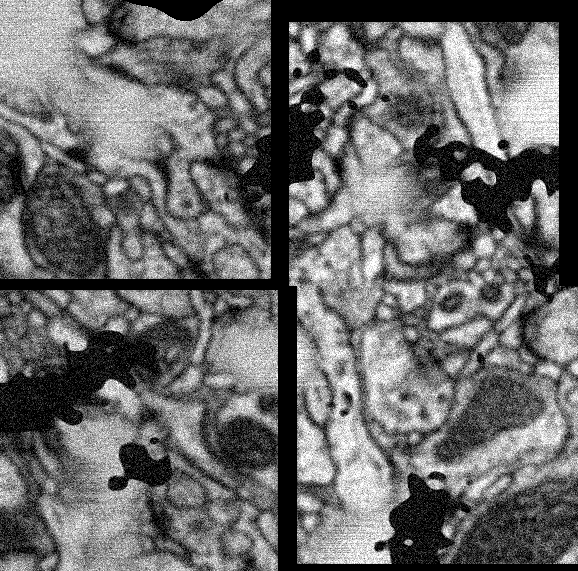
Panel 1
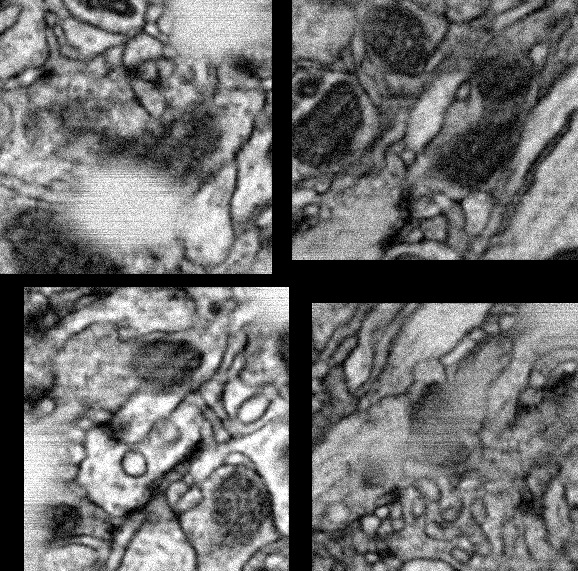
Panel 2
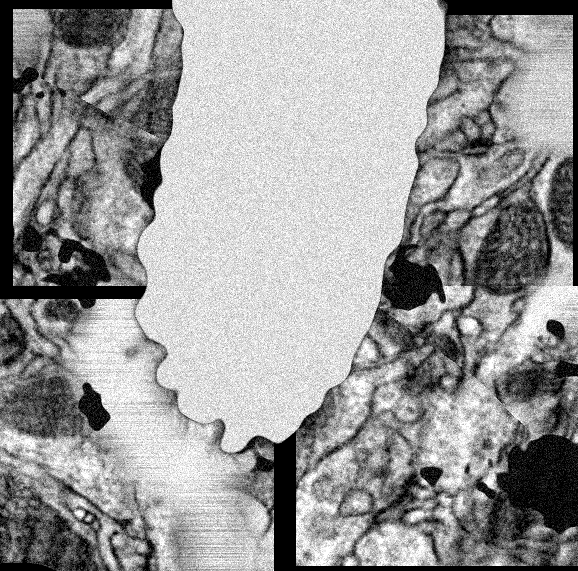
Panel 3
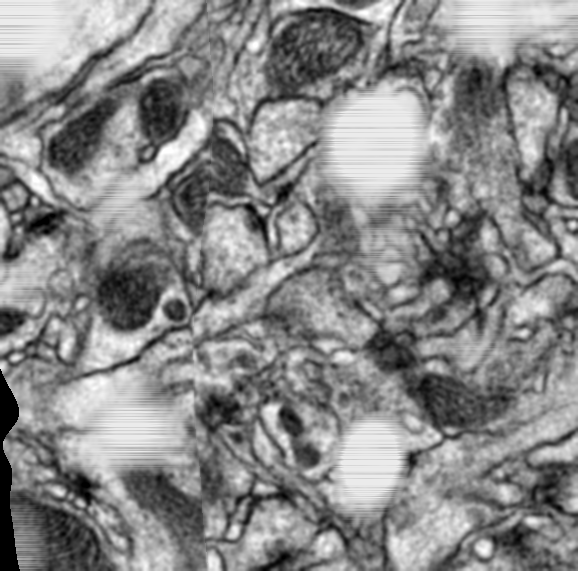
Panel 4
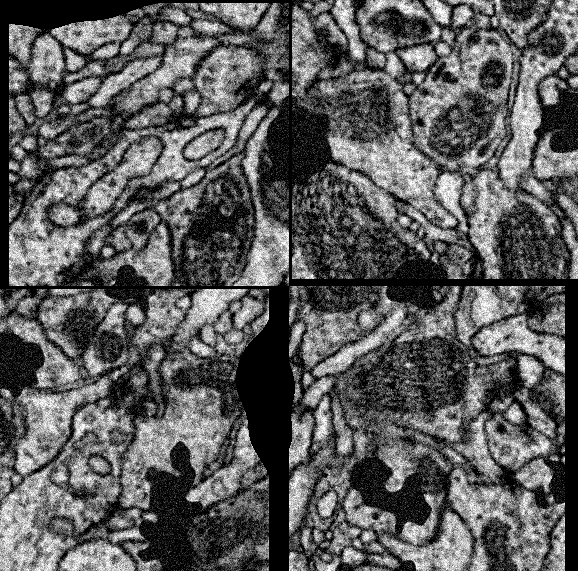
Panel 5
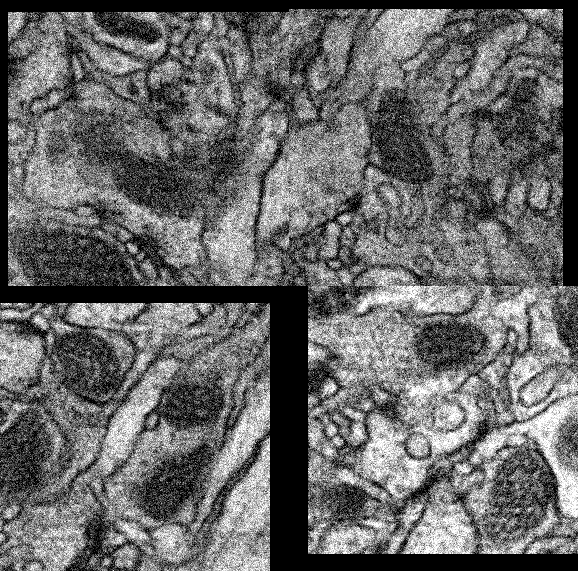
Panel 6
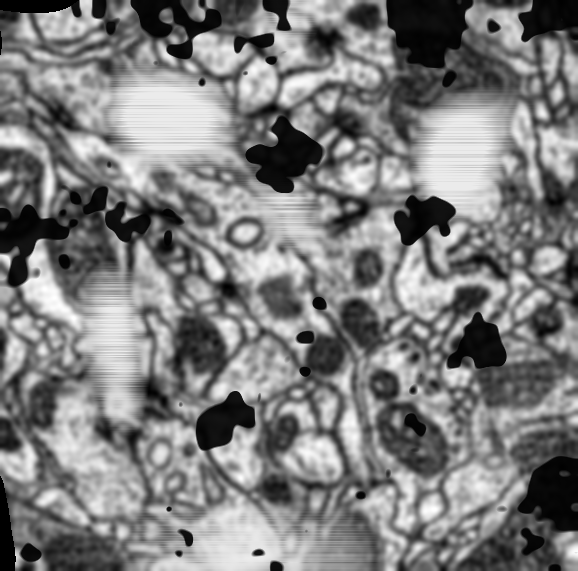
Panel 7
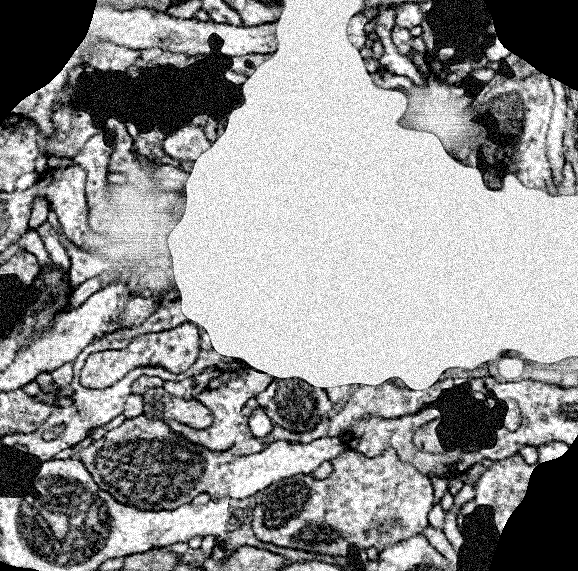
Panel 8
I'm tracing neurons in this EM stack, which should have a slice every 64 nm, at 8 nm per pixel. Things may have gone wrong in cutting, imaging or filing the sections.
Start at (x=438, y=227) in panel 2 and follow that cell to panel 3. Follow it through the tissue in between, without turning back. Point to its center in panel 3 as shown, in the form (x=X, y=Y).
(x=443, y=536)

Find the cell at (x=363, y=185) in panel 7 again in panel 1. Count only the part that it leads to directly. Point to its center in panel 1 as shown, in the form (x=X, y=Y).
(x=310, y=186)

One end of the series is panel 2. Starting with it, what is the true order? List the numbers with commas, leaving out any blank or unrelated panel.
2, 6, 4, 1, 8, 3, 5, 7

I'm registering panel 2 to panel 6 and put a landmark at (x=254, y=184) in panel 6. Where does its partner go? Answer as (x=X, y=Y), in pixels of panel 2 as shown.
(x=230, y=161)

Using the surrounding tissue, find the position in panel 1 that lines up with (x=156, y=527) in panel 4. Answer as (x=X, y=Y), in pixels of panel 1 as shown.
(x=495, y=442)

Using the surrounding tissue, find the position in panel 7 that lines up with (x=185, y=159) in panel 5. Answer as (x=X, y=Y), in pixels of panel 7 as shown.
(x=118, y=178)

